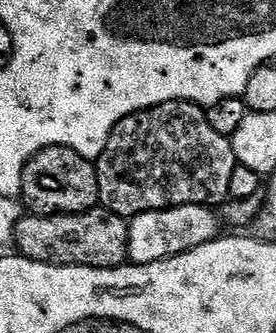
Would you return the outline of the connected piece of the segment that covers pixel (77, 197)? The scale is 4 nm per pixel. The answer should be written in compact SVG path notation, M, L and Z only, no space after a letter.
M49 146L26 161L20 201L32 214L83 214L99 205L98 167L67 146Z

